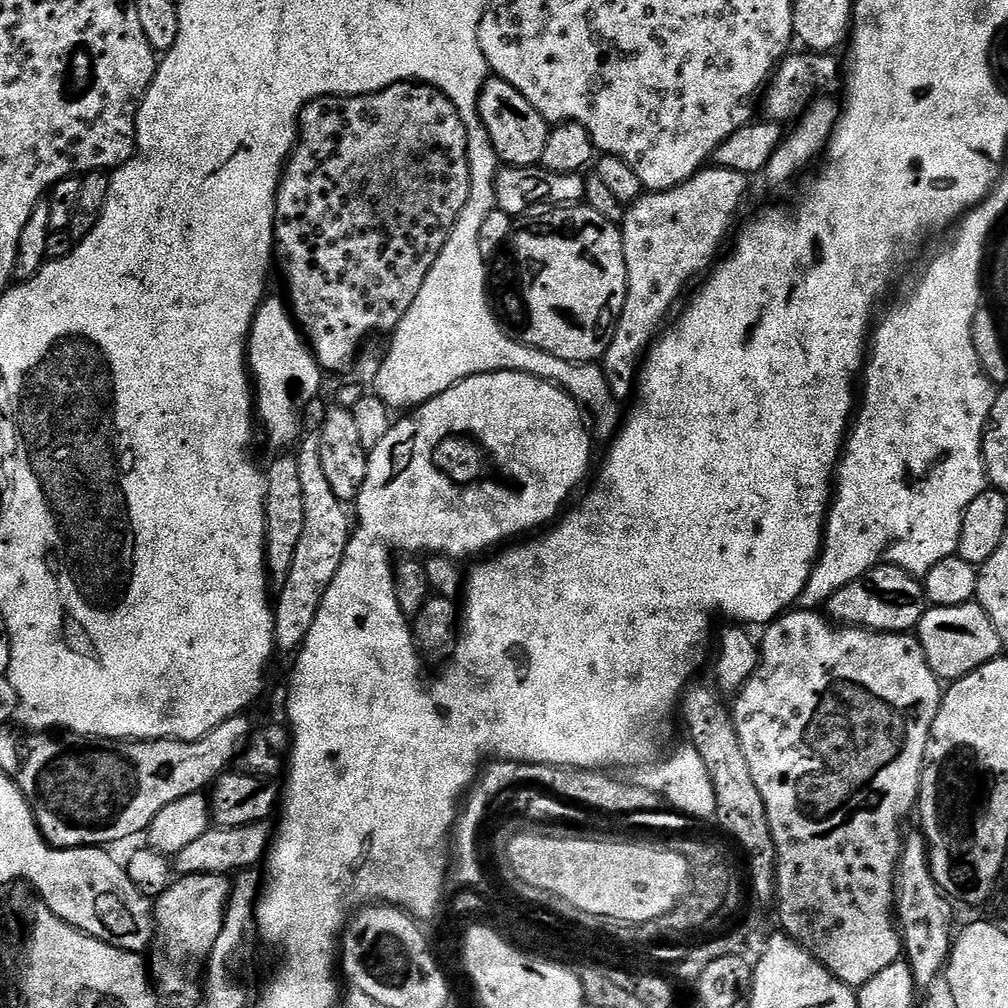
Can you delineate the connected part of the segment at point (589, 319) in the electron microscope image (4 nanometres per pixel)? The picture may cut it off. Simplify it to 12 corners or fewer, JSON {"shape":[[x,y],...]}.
{"shape":[[552,206],[491,265],[520,344],[603,361],[628,289],[620,225]]}

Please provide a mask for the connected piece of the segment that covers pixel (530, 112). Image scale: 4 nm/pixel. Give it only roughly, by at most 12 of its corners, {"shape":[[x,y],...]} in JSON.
{"shape":[[489,78],[480,120],[513,168],[540,164],[550,131],[510,82]]}

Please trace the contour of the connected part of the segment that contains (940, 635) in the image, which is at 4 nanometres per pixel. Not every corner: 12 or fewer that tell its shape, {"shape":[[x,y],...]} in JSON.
{"shape":[[976,602],[929,607],[918,639],[934,674],[961,680],[1002,651]]}

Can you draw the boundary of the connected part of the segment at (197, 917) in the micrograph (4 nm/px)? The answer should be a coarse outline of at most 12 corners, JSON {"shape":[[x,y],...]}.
{"shape":[[228,876],[173,879],[155,901],[161,997],[197,995],[222,932]]}

